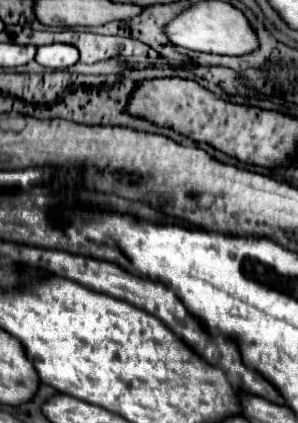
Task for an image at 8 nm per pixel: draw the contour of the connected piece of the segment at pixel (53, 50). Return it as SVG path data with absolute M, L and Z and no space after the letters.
M70 44L40 46L36 54L36 62L46 68L70 68L78 62L78 52L76 46Z

